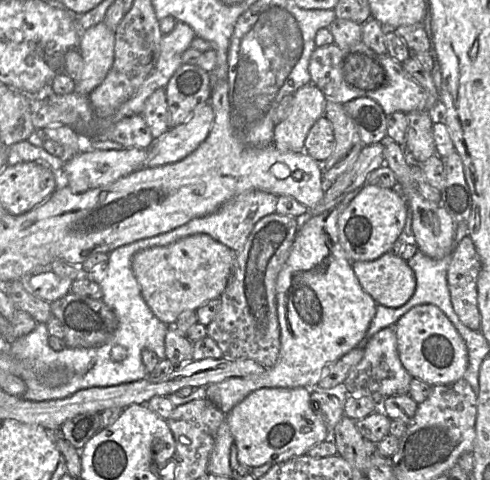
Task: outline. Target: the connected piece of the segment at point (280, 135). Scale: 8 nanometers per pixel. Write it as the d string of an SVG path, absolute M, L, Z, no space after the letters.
M313 83L293 94L289 115L274 128L274 146L283 152L305 151L306 137L315 122L325 115L328 99Z

